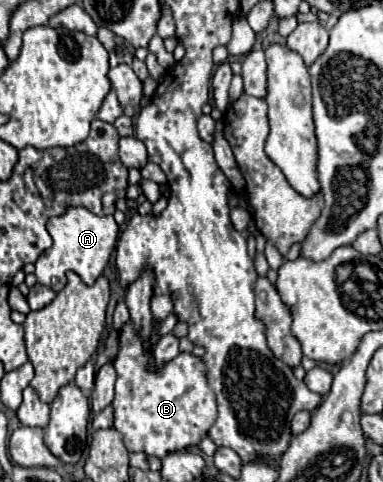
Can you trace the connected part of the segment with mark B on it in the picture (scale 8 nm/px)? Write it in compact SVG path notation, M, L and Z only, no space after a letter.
M127 320L119 330L119 352L113 360L117 370L113 426L125 436L125 446L129 452L145 452L163 458L169 452L197 446L215 424L217 406L203 358L181 352L163 366L155 364L151 352L161 338L159 326L161 322L153 320L153 332L149 338L151 348L145 348L145 340L137 332L133 320Z

